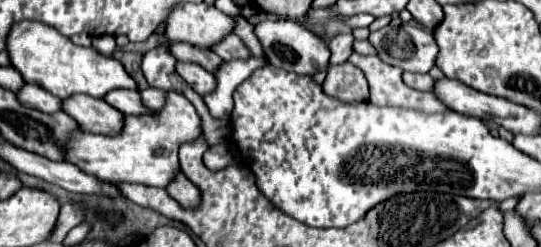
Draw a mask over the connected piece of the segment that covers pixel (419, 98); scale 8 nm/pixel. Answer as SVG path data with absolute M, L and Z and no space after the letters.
M352 53L348 61L364 71L370 87L370 99L368 99L370 103L388 107L408 107L424 113L446 111L446 107L440 105L432 93L406 87L402 81L402 69L380 61L378 55L364 57Z

